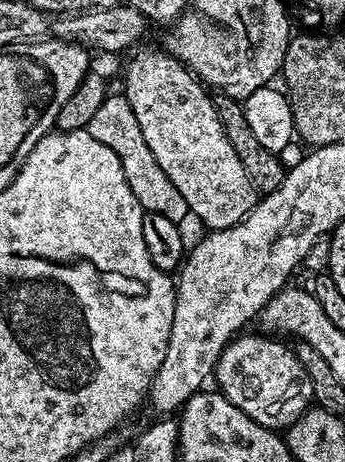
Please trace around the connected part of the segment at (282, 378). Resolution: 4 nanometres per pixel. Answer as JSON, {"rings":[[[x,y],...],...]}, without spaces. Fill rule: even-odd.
{"rings":[[[243,333],[227,344],[218,357],[212,378],[218,381],[217,389],[220,393],[232,400],[240,412],[252,416],[252,420],[261,426],[268,426],[278,432],[292,425],[303,412],[311,409],[314,400],[312,380],[293,349],[282,343],[285,341],[261,333],[250,333]]]}

